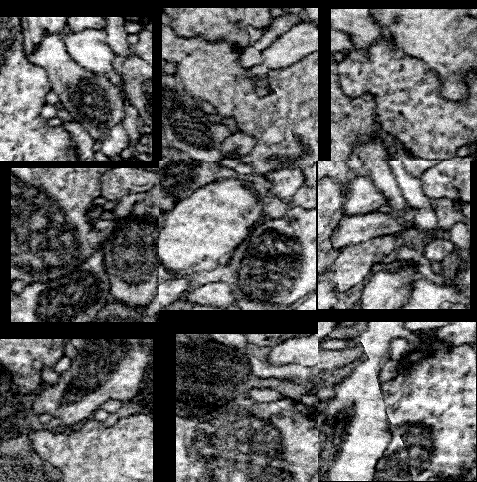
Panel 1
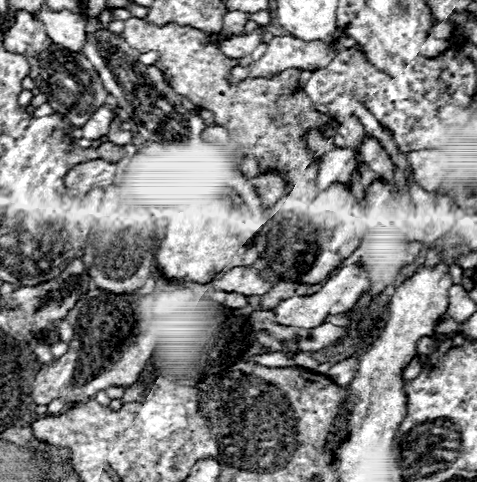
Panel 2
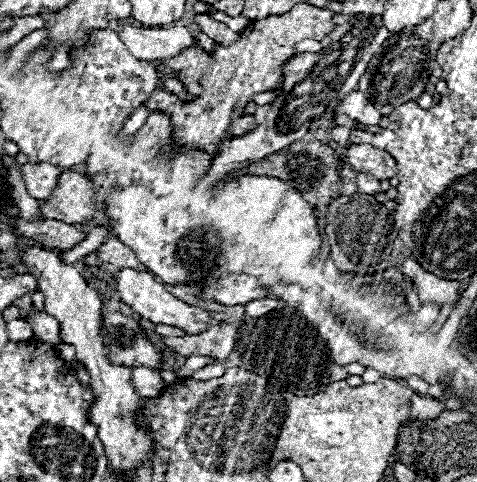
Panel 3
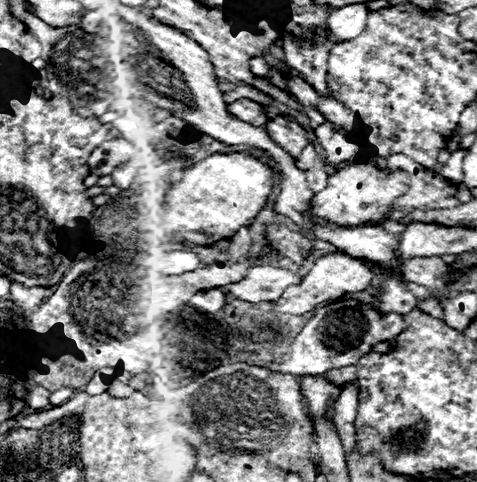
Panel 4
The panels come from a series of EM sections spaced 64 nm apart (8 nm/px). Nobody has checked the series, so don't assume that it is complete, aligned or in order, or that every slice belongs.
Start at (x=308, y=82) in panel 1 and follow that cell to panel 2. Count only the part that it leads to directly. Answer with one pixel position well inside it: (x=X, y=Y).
(x=267, y=120)

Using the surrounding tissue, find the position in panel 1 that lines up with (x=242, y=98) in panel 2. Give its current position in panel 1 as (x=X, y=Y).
(x=268, y=104)

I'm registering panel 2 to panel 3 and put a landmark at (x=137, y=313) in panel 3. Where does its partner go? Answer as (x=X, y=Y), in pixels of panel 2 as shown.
(x=353, y=304)

